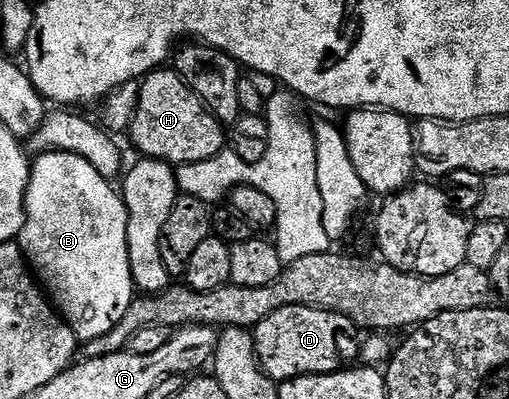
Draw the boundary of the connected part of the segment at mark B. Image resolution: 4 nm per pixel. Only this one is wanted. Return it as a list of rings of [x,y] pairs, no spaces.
[[[49,150],[31,163],[32,175],[24,197],[24,227],[18,245],[24,251],[39,285],[81,343],[106,336],[118,325],[134,297],[127,252],[127,208],[117,187],[103,178],[82,156]]]

